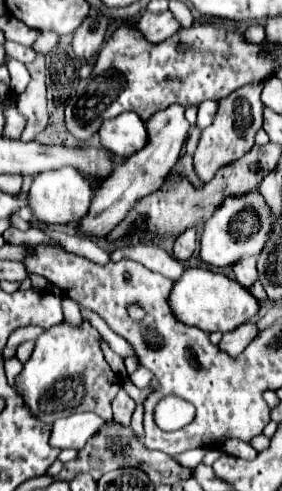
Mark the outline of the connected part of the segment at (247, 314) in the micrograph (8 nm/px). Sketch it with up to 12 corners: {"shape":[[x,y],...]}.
{"shape":[[188,267],[170,309],[180,323],[228,333],[258,311],[238,281]]}

